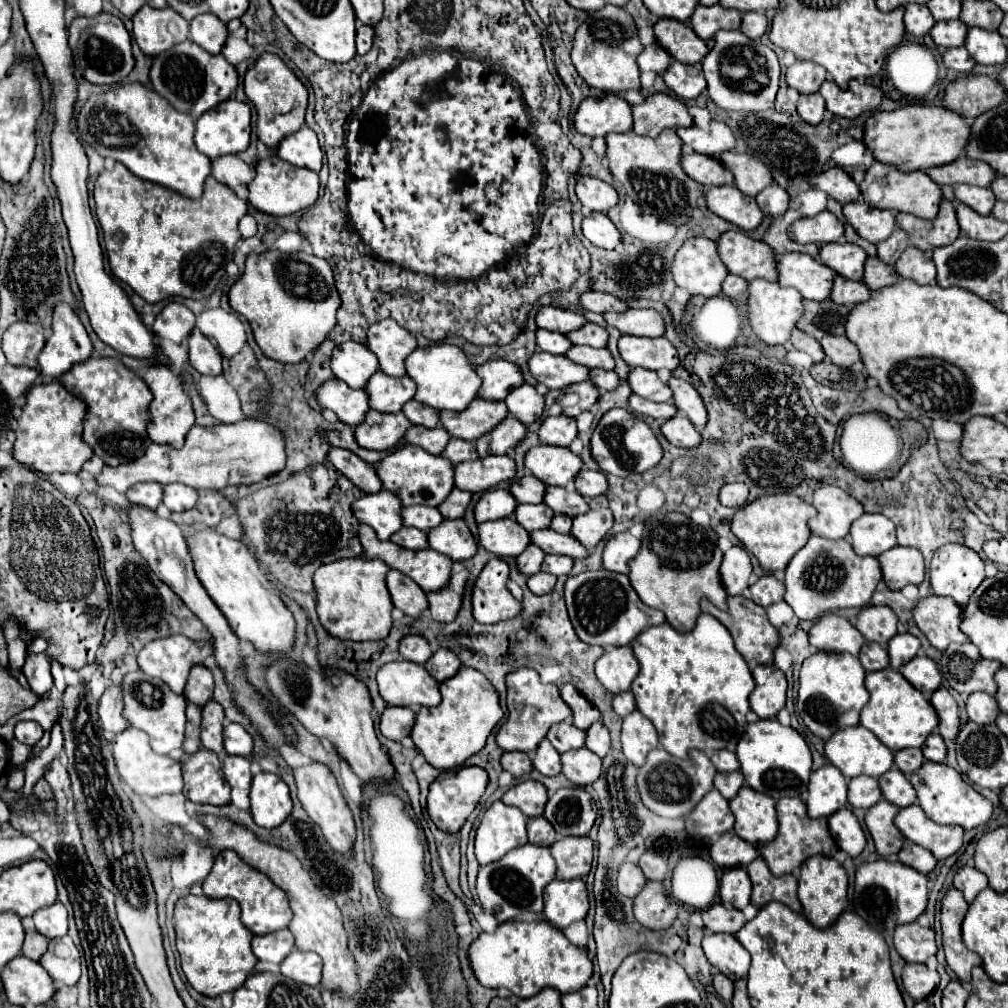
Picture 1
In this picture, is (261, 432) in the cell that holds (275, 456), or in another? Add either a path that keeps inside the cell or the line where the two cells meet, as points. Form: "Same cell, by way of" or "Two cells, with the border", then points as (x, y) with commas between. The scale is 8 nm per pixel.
Same cell, by way of (271, 443)

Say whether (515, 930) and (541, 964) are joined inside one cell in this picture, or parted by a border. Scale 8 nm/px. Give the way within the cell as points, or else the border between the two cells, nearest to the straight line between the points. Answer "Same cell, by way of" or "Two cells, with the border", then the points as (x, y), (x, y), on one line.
Same cell, by way of (529, 946)

